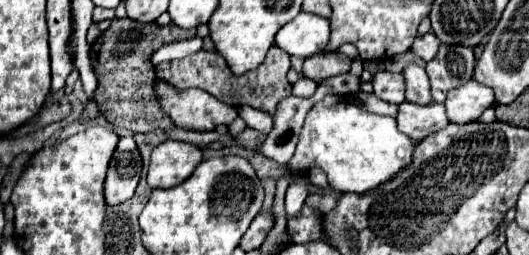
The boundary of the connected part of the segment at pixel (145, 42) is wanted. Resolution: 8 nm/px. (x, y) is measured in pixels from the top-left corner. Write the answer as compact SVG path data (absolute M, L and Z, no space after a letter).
M130 18L112 20L110 28L102 32L102 36L92 44L90 50L92 70L96 72L98 78L98 88L94 90L92 100L98 104L98 110L106 116L106 120L112 126L128 128L132 132L152 132L156 128L170 130L174 126L174 122L168 118L168 114L164 114L158 102L156 76L154 76L154 66L150 62L150 56L164 44L188 40L194 36L196 36L194 28L184 30L178 28L176 24L156 26L154 22L142 24Z

